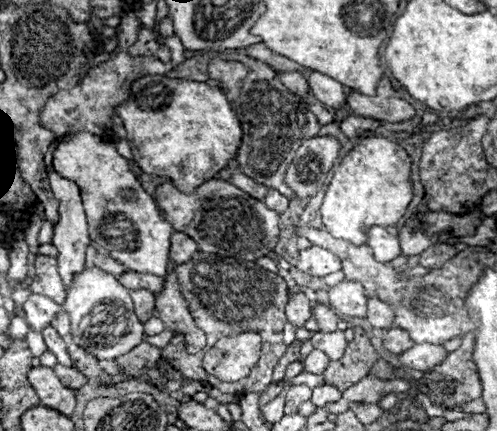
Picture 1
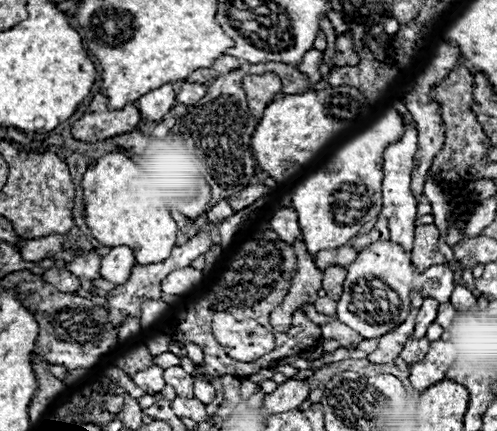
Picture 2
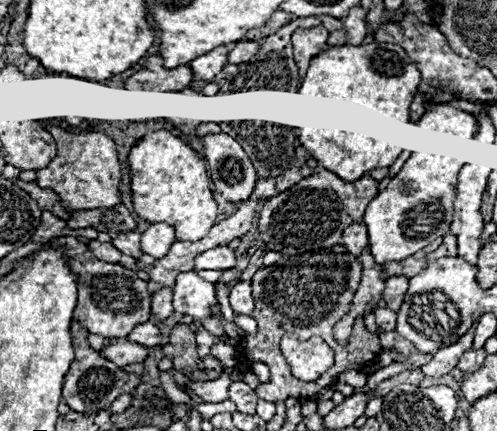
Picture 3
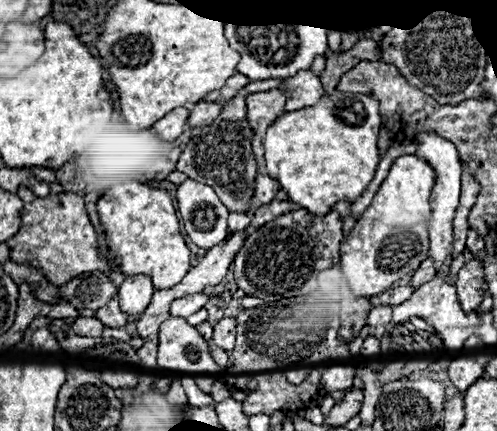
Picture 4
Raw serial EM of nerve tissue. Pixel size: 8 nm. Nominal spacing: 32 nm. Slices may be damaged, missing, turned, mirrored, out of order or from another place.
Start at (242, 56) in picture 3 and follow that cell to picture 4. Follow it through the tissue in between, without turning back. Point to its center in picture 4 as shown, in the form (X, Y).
(205, 113)

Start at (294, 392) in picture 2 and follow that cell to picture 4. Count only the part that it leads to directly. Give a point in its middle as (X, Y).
(350, 406)

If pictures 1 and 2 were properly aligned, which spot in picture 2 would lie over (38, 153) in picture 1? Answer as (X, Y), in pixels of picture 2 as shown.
(421, 117)

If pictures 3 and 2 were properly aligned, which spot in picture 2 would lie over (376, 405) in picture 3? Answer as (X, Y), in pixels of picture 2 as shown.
(320, 391)

